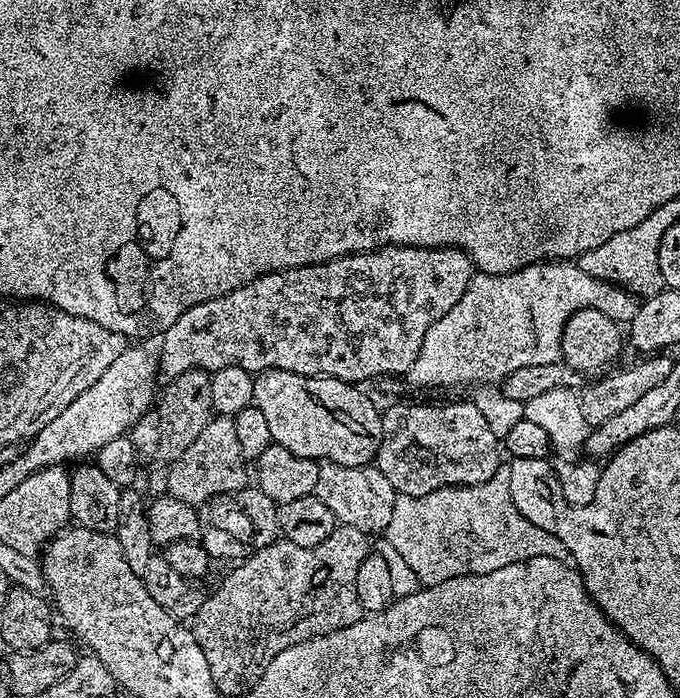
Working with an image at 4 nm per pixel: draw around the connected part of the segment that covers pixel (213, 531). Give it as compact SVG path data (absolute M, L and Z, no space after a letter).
M245 486L236 492L218 494L199 505L198 511L200 514L198 540L213 561L243 561L257 547L258 542L274 544L281 535L278 505L259 486Z

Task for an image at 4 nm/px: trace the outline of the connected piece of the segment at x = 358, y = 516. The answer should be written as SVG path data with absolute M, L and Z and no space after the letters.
M329 460L319 461L318 486L314 495L336 515L339 523L354 526L369 534L387 533L390 516L394 514L394 504L398 495L394 486L390 486L390 478L382 474L375 466L342 466Z

